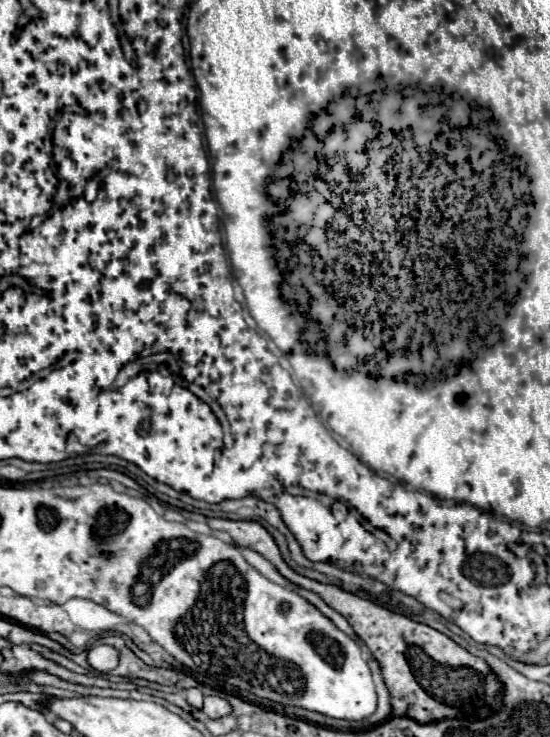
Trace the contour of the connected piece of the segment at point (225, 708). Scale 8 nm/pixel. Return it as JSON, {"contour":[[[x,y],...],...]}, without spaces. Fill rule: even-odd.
{"contour":[[[206,696],[204,698],[204,708],[202,708],[210,718],[222,718],[222,716],[228,716],[232,712],[232,706],[226,698],[220,698],[220,696]]]}

